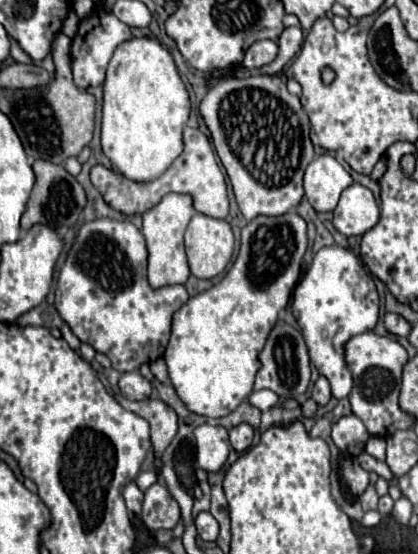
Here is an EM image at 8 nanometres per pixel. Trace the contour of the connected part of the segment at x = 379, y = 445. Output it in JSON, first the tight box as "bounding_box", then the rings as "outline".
{"bounding_box":[365,437,385,461],"outline":[[[369,437],[365,451],[379,461],[385,461],[385,439],[383,437]]]}

